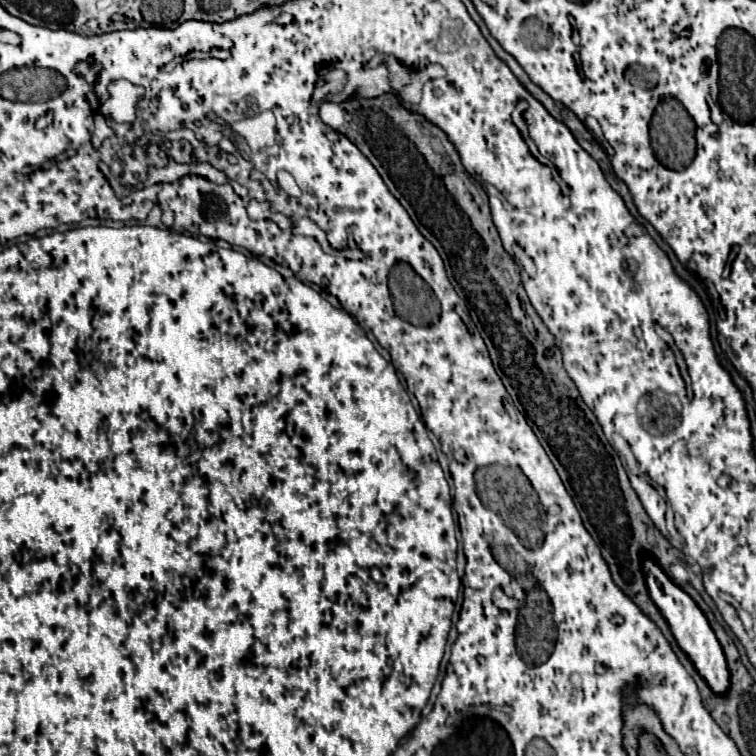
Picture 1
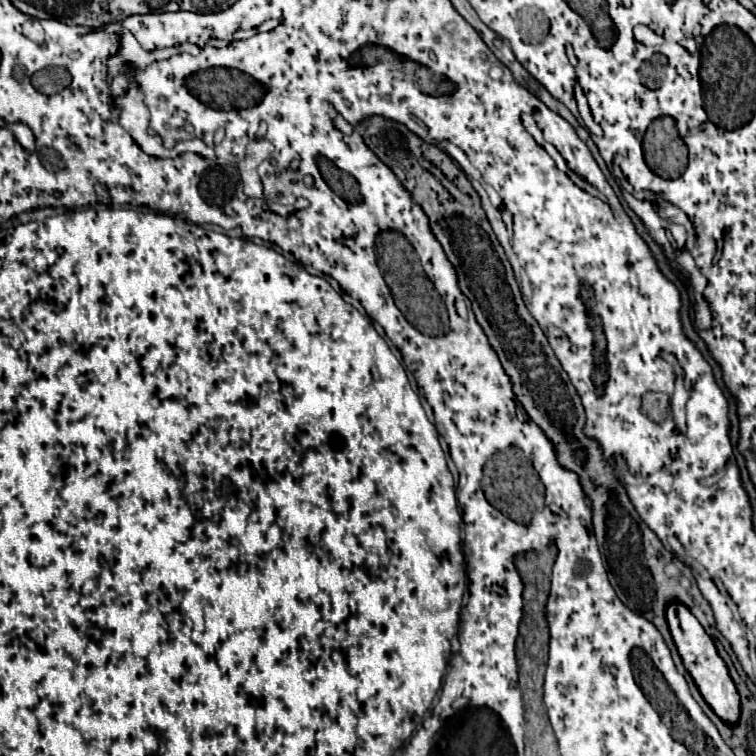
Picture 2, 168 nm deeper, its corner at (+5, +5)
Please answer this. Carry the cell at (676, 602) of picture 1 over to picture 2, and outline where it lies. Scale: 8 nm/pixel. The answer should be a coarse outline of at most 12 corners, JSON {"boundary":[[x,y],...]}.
{"boundary":[[681,602],[665,608],[683,664],[725,722],[739,694],[713,640]]}

